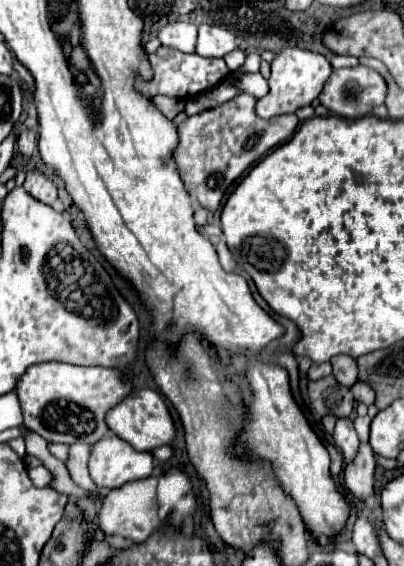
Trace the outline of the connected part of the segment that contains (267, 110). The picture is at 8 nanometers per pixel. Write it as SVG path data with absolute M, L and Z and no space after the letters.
M298 47L282 49L272 61L272 75L268 79L270 93L266 97L258 99L256 113L262 119L270 119L270 117L276 117L276 115L294 113L296 109L310 105L320 95L322 85L326 83L330 73L332 73L332 65L324 55L308 51L308 49L298 49Z

